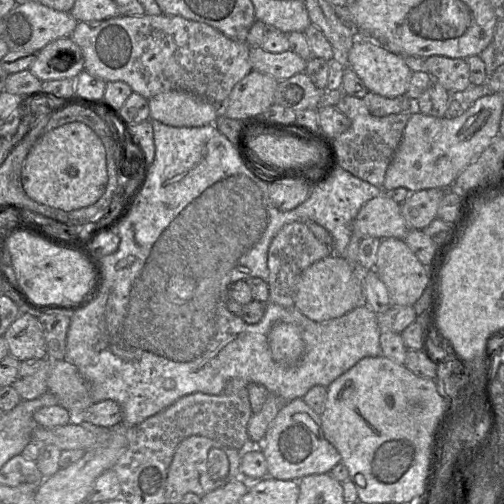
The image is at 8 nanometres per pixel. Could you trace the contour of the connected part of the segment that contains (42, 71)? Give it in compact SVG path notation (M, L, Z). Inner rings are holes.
M70 36L57 38L45 45L29 67L29 71L42 82L75 79L83 70L83 53Z

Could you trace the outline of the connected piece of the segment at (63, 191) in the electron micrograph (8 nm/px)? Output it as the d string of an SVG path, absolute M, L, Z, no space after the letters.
M70 122L41 135L24 160L24 191L38 203L72 211L95 204L108 184L105 147L100 137L82 122Z

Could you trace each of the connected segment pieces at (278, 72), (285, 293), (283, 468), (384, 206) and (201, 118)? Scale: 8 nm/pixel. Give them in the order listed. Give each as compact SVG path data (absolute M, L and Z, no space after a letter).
M251 47L249 60L252 65L252 71L267 74L278 81L283 81L305 72L307 65L307 60L290 49L282 53L270 53L262 48Z
M305 223L286 224L272 240L268 250L269 301L284 308L295 308L299 277L312 264L332 255L332 247L319 241Z
M295 398L285 402L269 424L263 441L253 445L260 448L265 456L268 476L278 480L294 480L298 484L304 476L329 473L341 461L341 455L338 450L324 436L320 415L310 408L303 398Z
M386 193L366 202L352 225L352 235L361 239L404 239L408 232L400 203L388 197Z
M168 91L149 100L150 120L173 127L201 127L214 124L220 107L186 91Z

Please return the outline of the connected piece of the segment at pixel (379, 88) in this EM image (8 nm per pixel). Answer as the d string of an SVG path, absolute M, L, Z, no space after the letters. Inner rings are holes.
M356 40L348 53L348 65L369 92L386 98L407 92L412 71L401 55L373 40Z

